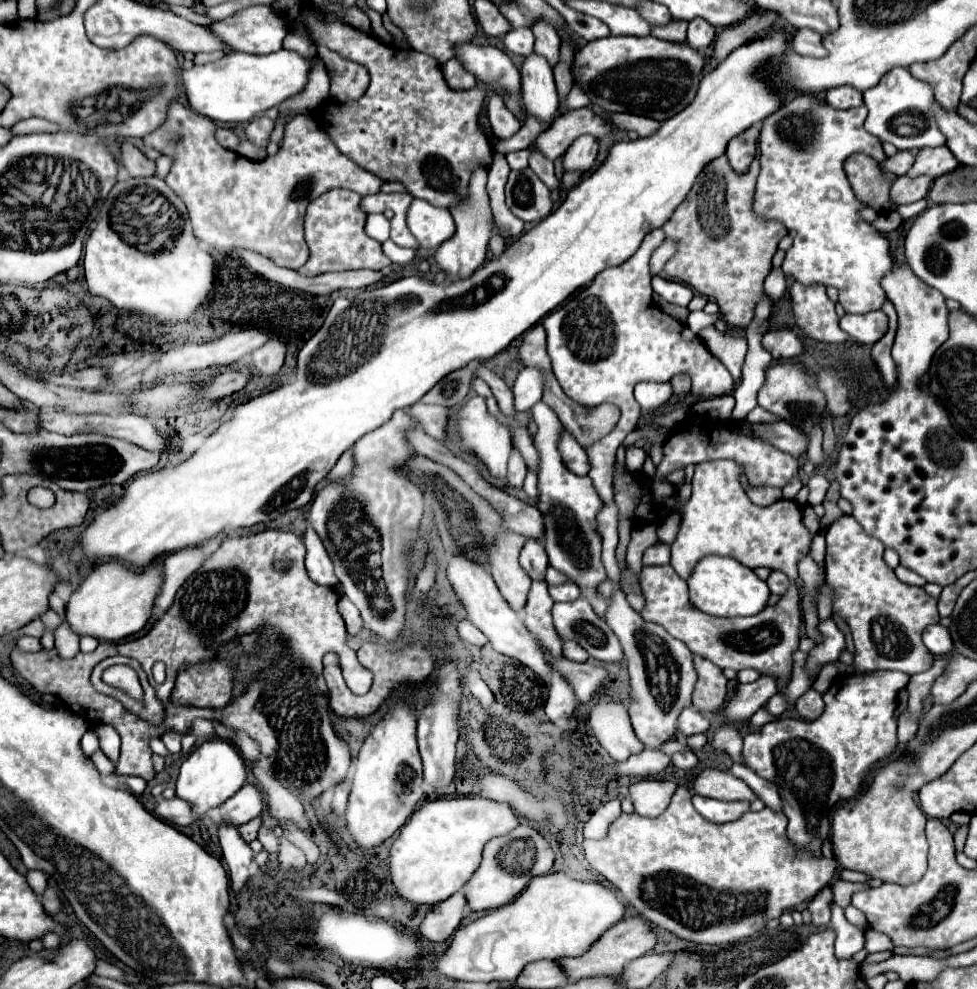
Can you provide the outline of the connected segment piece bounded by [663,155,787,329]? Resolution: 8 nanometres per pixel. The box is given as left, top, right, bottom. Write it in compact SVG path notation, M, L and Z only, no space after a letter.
M725 155L715 159L701 171L687 199L663 225L667 239L677 243L677 253L667 261L665 273L687 283L701 295L713 297L723 321L737 329L749 327L757 303L767 297L763 281L771 271L771 259L779 249L779 241L787 235L783 223L759 219L753 213L757 175L757 159L751 163L747 175L737 175Z

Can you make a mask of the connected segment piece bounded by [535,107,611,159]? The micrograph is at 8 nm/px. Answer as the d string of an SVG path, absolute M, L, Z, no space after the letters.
M583 107L557 117L557 121L535 139L535 145L549 159L557 159L567 151L567 147L579 135L603 137L609 131L611 131L611 125L605 119L595 115L591 109Z

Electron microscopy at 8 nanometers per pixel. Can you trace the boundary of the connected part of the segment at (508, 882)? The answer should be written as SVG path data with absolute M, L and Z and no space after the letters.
M519 825L517 829L509 831L503 837L495 837L485 845L481 867L473 873L473 877L463 887L467 903L471 911L485 911L497 909L505 903L511 903L525 887L531 883L533 877L545 875L551 871L555 861L555 851L545 841L545 837L531 825Z

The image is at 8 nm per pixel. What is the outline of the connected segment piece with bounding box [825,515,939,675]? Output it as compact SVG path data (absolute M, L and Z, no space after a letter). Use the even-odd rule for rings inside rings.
M843 515L841 519L837 519L827 529L825 537L827 583L837 591L833 613L839 613L851 630L855 641L853 667L861 673L891 669L915 675L927 671L933 665L935 657L923 645L921 633L929 623L939 621L937 599L929 597L921 587L899 581L895 571L883 563L883 543L867 535L853 515ZM867 543L877 547L869 549Z

